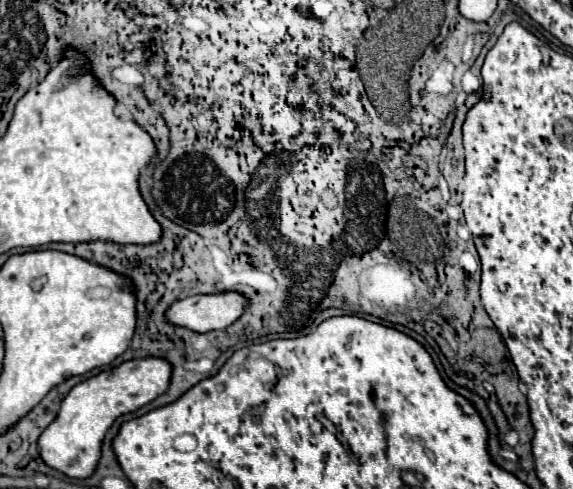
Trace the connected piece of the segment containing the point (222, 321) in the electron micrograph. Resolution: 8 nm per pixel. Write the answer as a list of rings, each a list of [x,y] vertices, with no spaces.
[[[238,291],[192,295],[176,301],[168,309],[166,317],[174,325],[182,325],[198,333],[208,333],[230,327],[236,319],[240,319],[248,305],[250,299]]]

